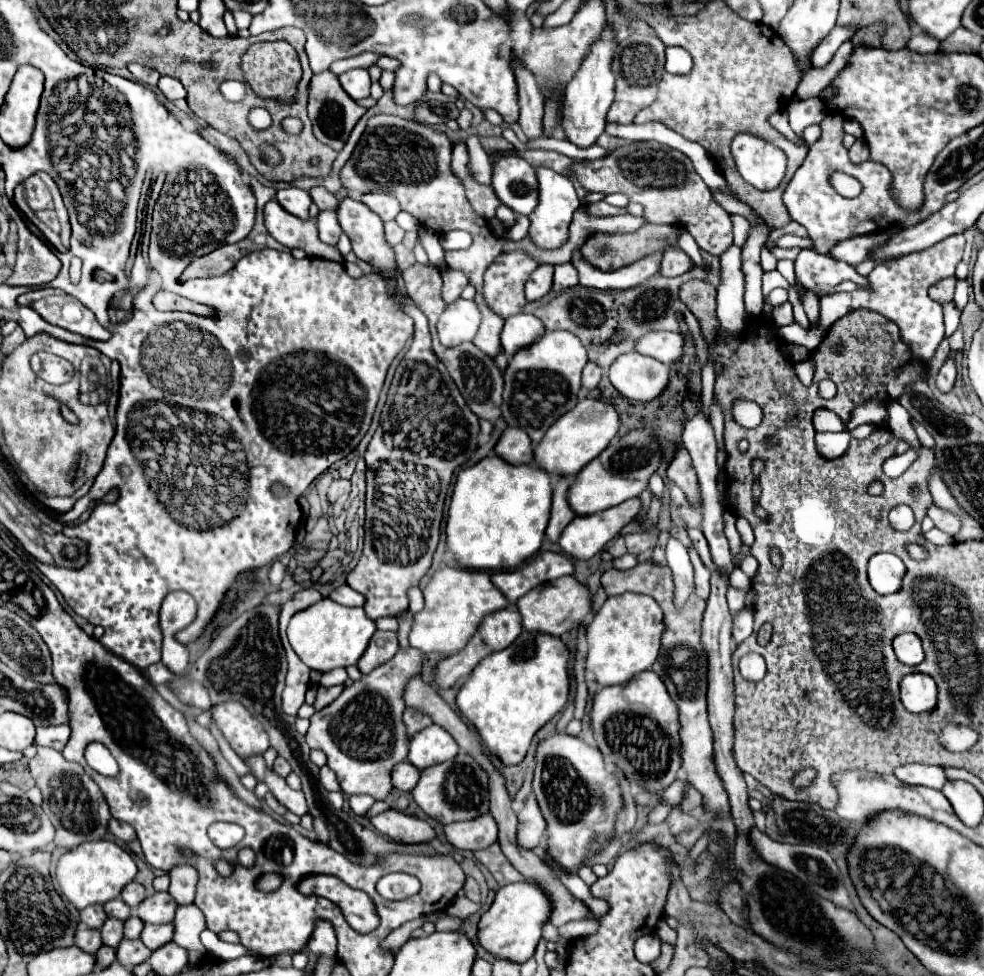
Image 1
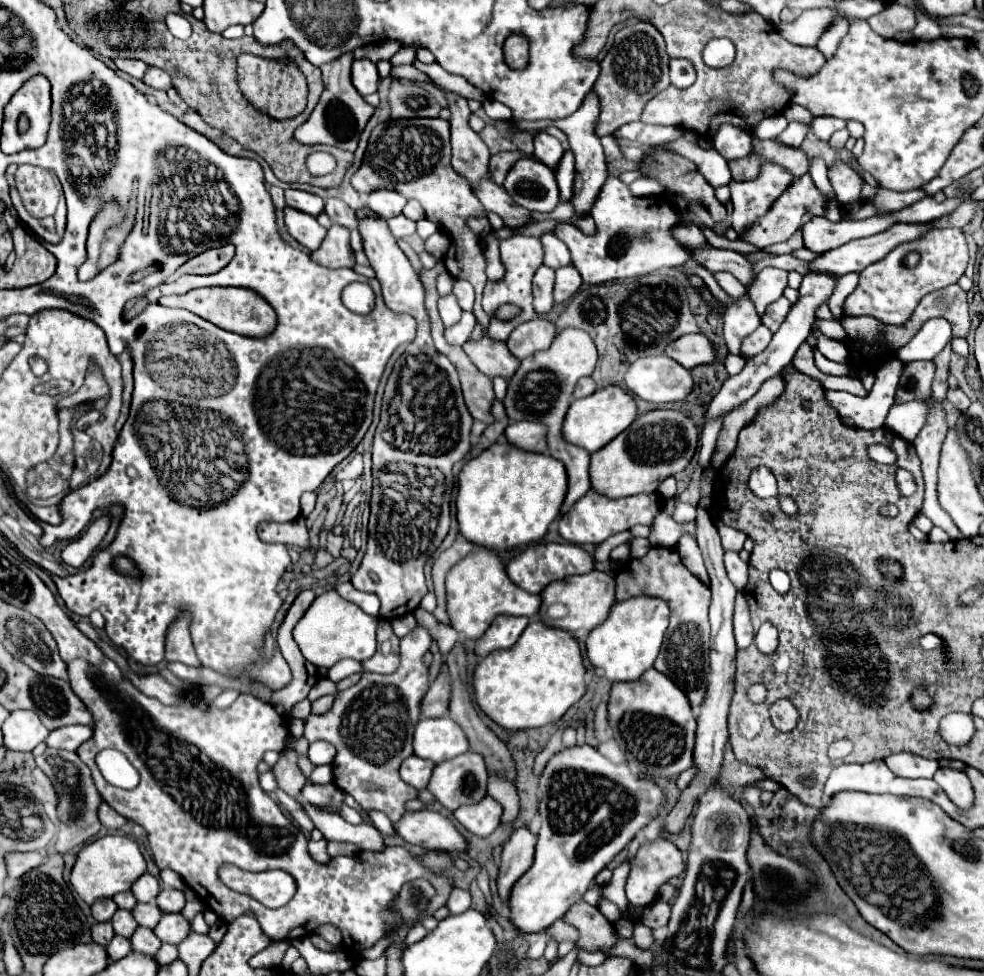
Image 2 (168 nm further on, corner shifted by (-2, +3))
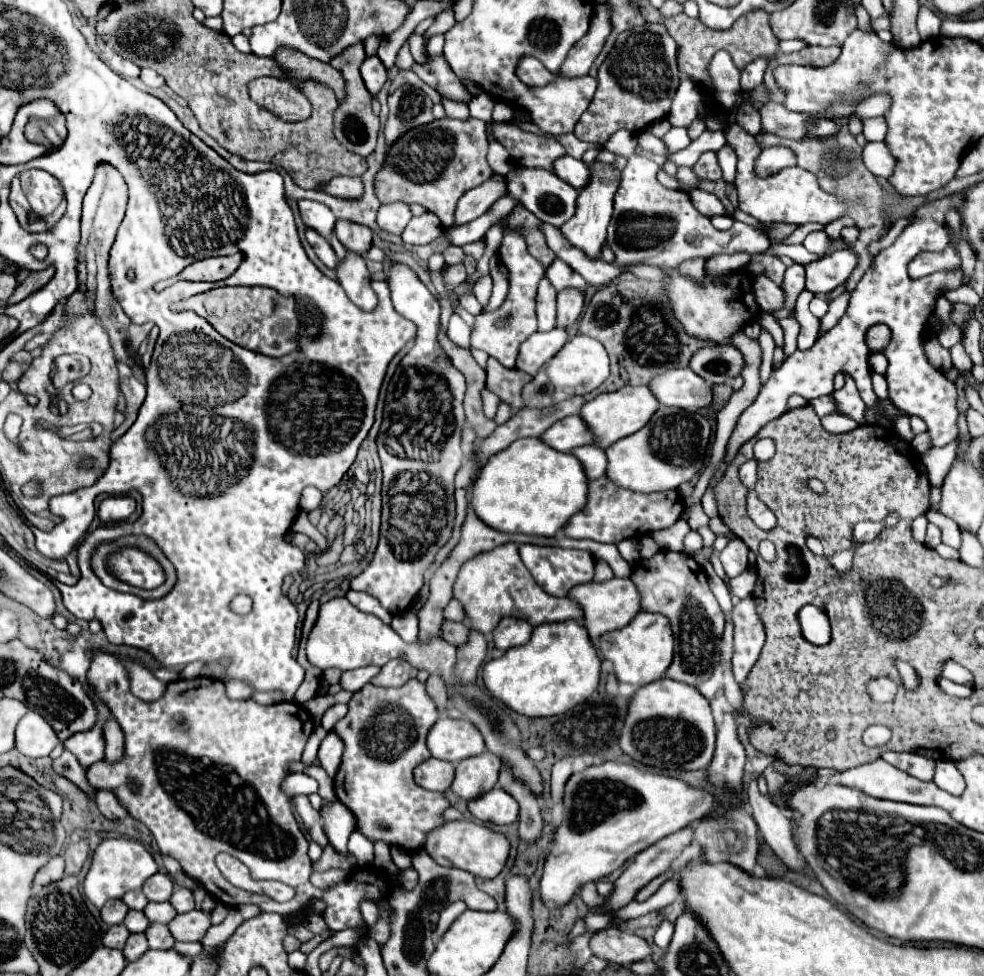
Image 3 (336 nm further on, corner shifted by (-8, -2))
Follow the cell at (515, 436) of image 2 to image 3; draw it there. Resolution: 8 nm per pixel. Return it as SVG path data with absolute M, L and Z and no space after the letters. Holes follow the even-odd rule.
M567 416L565 420L555 422L549 430L543 432L541 440L559 452L571 452L577 446L593 444L591 432L587 430L581 416Z

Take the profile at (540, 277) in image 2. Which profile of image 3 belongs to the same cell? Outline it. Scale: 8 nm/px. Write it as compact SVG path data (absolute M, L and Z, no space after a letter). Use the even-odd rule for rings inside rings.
M547 278L539 282L539 292L537 292L537 318L539 318L539 330L551 330L555 328L555 298L557 290L551 286Z

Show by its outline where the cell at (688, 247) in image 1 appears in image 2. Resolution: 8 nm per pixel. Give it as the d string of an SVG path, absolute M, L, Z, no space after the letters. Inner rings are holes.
M728 272L715 273L714 277L722 289L735 300L747 293L747 288Z

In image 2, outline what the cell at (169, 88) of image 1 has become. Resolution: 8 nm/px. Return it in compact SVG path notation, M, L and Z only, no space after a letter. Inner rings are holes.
M149 67L147 71L145 71L145 75L143 75L143 79L141 79L145 85L149 85L149 87L153 87L153 89L171 89L171 77L165 73L165 71L161 71L161 69L155 69L155 67Z

